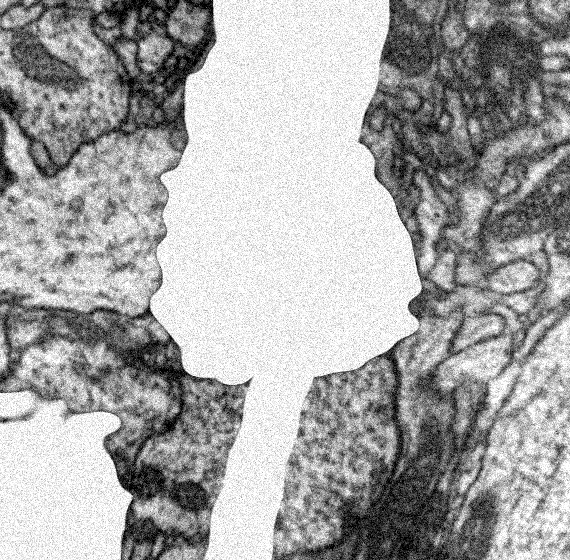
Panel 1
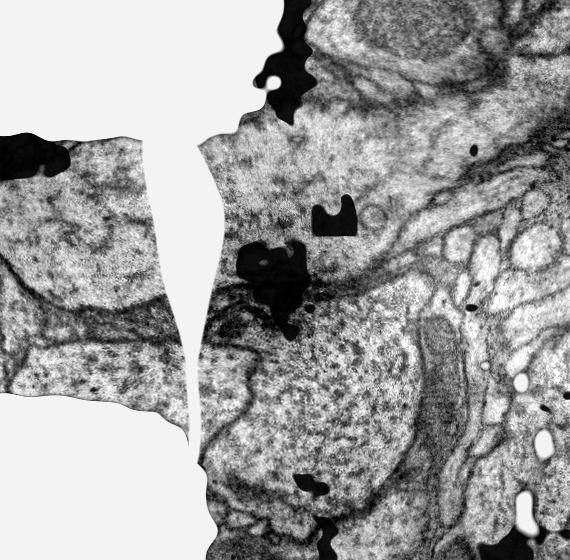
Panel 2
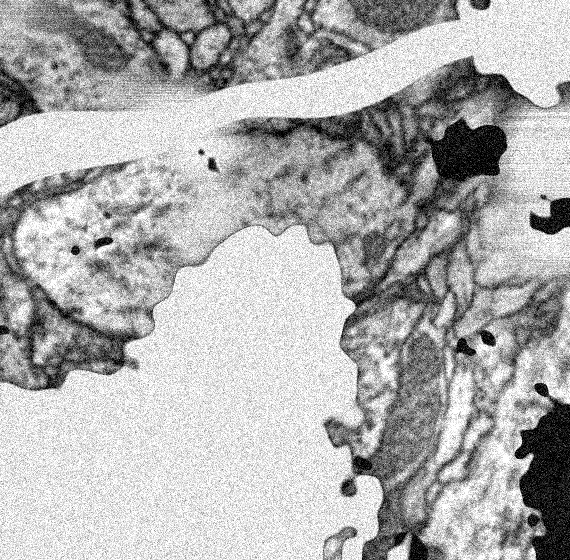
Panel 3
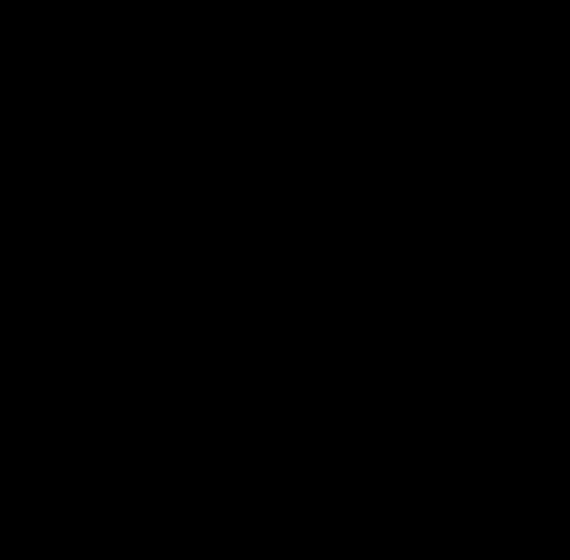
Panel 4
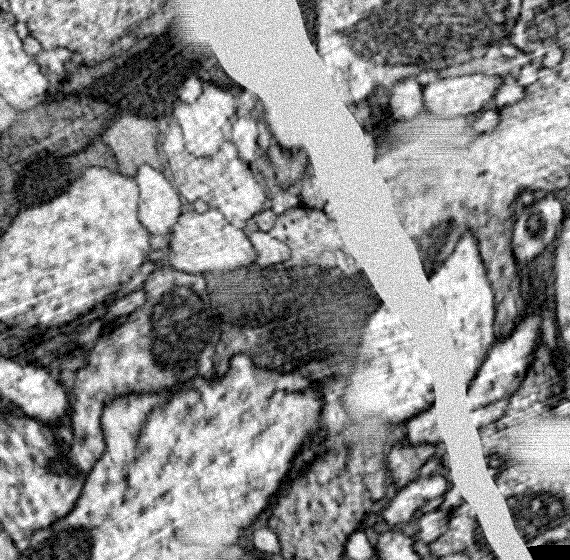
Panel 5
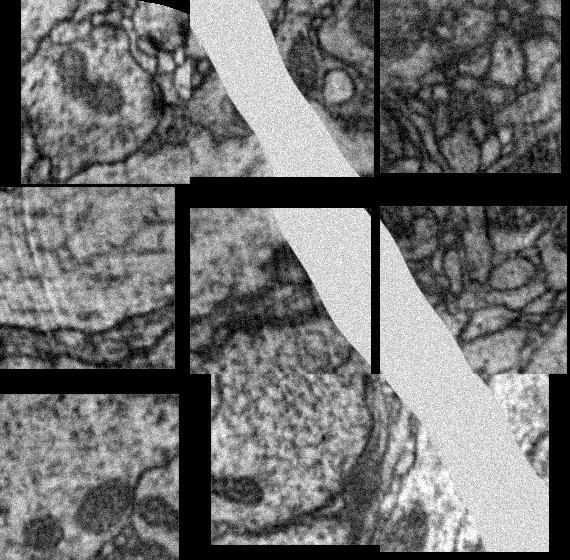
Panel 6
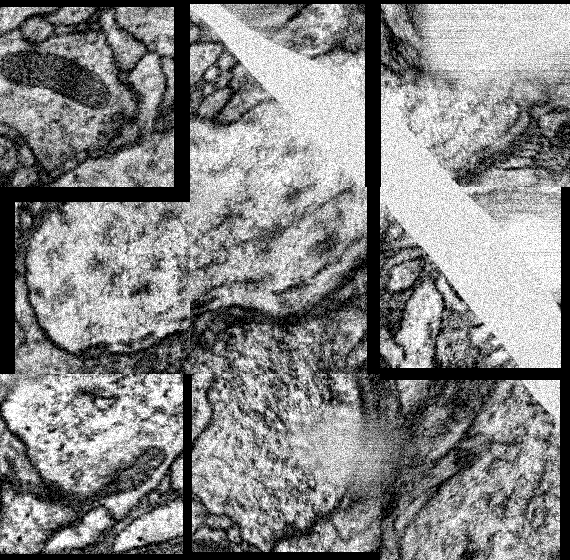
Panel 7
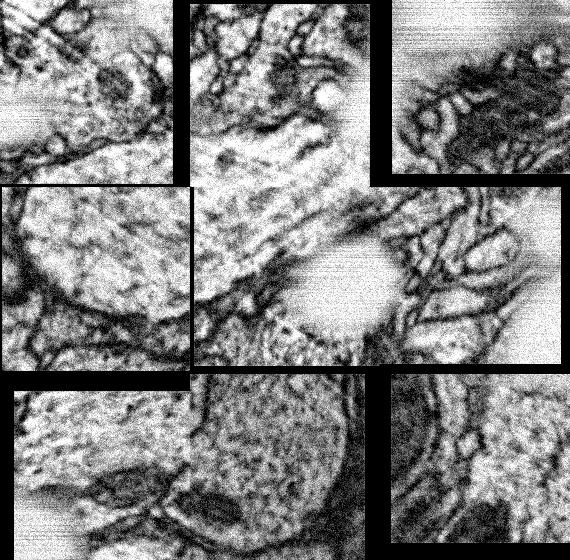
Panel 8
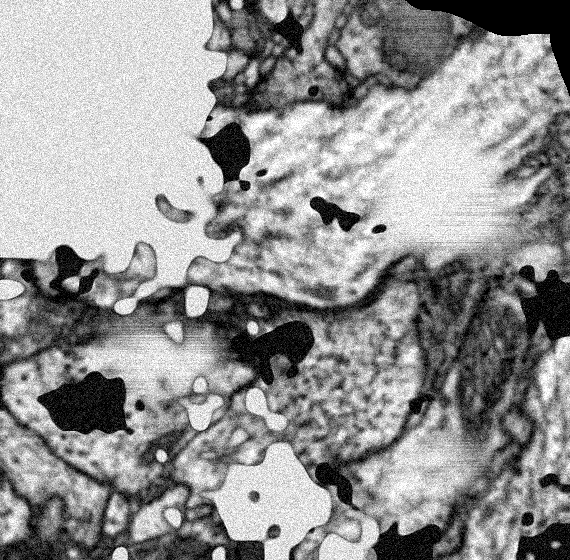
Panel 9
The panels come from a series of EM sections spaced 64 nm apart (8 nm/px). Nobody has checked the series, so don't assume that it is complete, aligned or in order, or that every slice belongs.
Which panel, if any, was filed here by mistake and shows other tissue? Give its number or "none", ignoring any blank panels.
5

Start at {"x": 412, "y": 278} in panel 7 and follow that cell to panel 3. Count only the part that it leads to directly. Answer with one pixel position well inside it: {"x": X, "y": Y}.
{"x": 437, "y": 271}

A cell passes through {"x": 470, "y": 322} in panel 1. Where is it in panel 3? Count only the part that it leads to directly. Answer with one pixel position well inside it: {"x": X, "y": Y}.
{"x": 486, "y": 305}

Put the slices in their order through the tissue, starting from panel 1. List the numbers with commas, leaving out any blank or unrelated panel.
1, 6, 8, 3, 2, 7, 9

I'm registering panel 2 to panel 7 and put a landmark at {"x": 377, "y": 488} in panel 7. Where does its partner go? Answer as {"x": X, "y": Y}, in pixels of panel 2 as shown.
{"x": 439, "y": 448}

